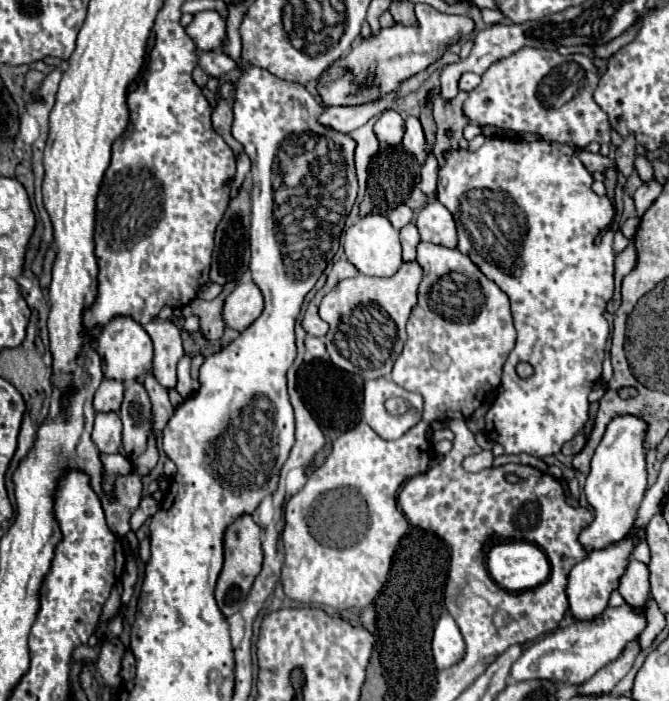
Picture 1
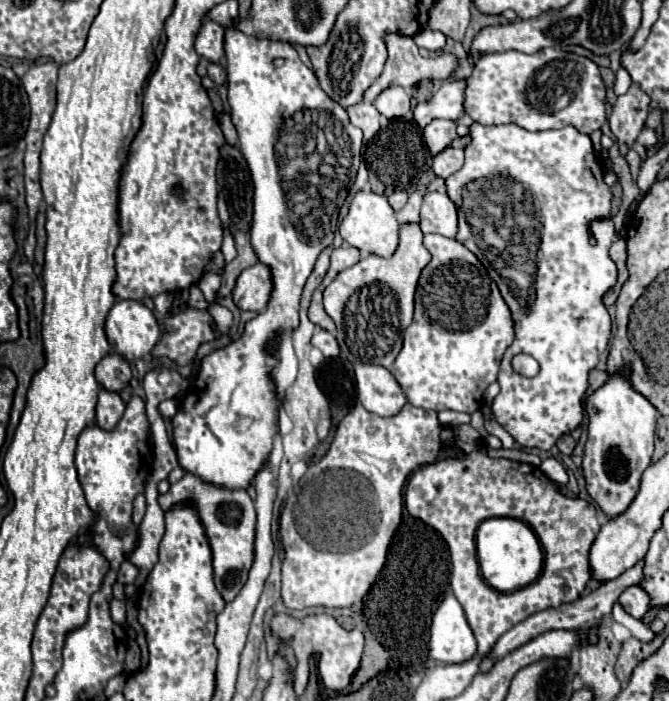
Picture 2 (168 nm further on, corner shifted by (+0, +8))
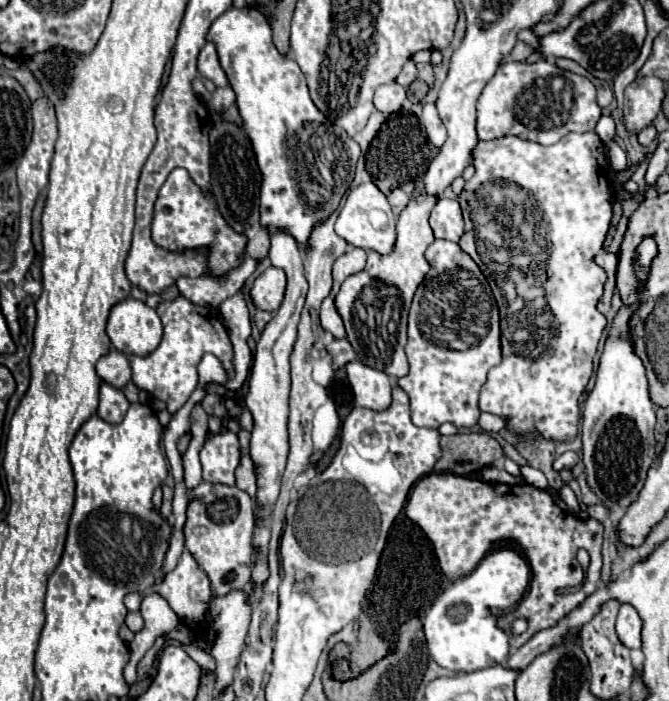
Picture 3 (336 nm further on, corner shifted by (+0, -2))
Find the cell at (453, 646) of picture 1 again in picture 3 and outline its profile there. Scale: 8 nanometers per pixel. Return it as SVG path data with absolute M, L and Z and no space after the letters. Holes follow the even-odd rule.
M500 546L480 560L466 576L452 580L434 600L426 618L424 634L430 656L454 672L476 672L504 664L510 654L510 628L500 628L498 618L518 606L530 584L530 568L518 550Z

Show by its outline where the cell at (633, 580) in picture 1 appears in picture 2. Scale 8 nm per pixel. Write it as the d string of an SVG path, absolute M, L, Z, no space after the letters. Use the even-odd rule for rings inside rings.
M630 586L630 588L626 588L622 594L620 594L620 598L618 598L618 602L622 604L622 608L630 614L630 616L634 616L634 618L642 618L642 614L648 610L648 606L650 606L650 596L646 594L646 590L642 588L642 586Z

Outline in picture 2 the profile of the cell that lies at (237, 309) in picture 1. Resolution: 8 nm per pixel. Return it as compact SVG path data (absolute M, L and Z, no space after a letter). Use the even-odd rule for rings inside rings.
M256 262L238 276L236 286L232 290L232 300L240 310L262 312L270 300L270 292L272 292L270 270Z

